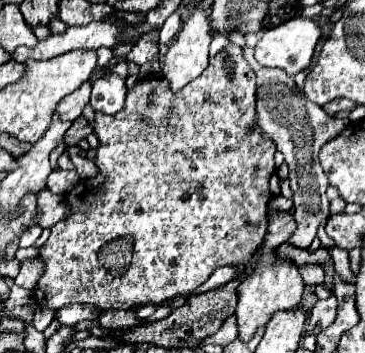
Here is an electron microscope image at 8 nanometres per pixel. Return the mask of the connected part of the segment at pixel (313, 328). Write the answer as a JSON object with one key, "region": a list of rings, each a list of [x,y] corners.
{"region":[[[331,295],[329,299],[317,301],[315,307],[309,313],[307,333],[309,335],[319,335],[321,329],[329,327],[335,321],[335,313],[337,313],[337,299],[335,299],[335,295]]]}

